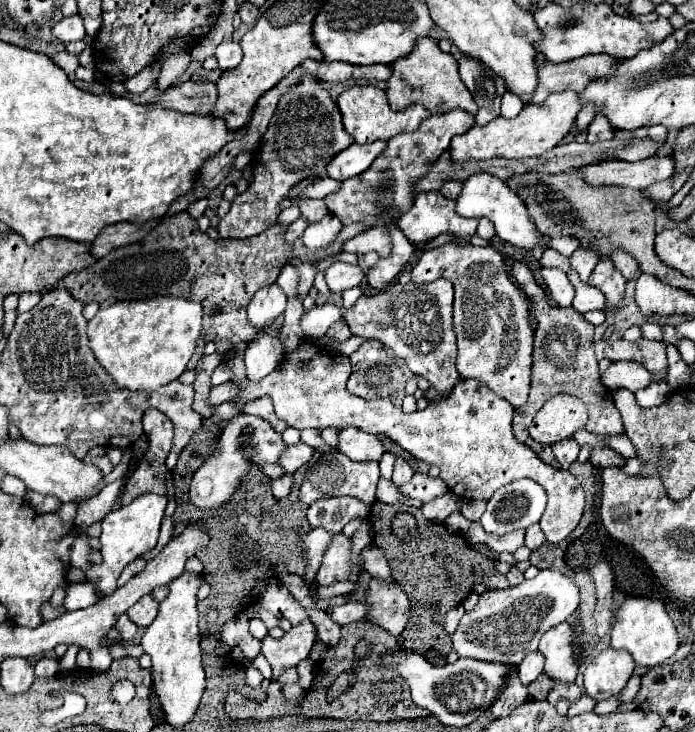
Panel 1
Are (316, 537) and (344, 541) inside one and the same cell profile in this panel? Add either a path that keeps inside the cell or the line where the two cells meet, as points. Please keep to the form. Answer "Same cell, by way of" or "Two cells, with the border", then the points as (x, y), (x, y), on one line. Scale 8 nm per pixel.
Two cells, with the border (316, 583), (317, 573), (320, 569), (320, 564), (322, 563), (324, 552), (332, 543), (335, 533)

